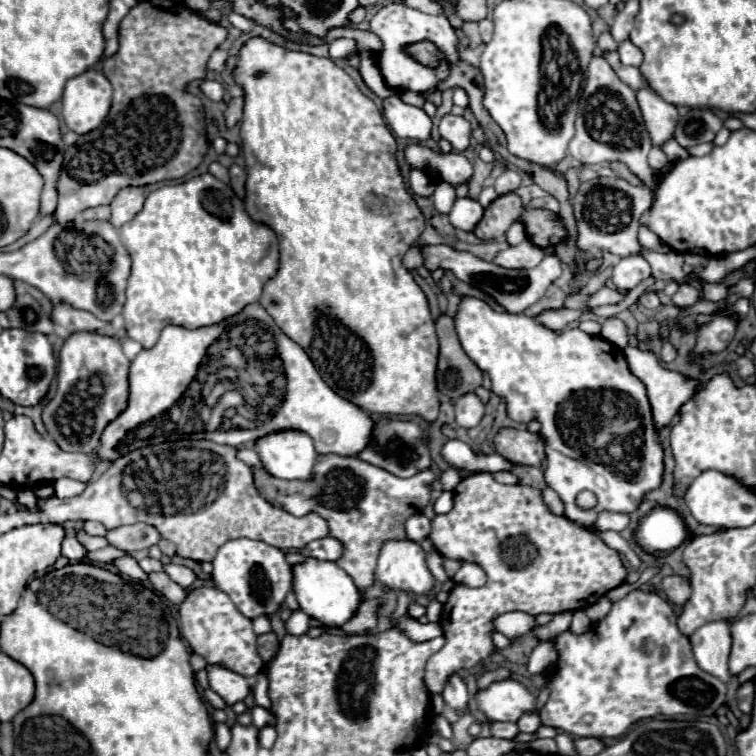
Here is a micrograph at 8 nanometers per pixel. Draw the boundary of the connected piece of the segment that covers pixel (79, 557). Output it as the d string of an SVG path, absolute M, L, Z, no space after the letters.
M77 529L67 531L67 537L65 537L65 541L63 541L61 555L65 555L71 563L87 561L87 549L79 543L79 539L77 539Z

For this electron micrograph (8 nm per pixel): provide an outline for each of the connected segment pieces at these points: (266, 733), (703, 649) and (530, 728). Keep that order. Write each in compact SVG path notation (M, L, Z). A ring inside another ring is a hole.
M263 727L261 731L259 731L259 743L261 743L261 747L265 747L265 749L271 749L273 747L273 743L275 743L275 739L277 739L277 731L273 729L273 727Z
M713 621L699 627L691 637L693 653L697 665L721 679L723 683L731 681L731 673L727 667L729 651L731 651L731 625L729 621Z
M527 713L525 717L521 717L521 721L517 721L517 727L523 733L537 733L537 729L541 727L541 719L535 713Z

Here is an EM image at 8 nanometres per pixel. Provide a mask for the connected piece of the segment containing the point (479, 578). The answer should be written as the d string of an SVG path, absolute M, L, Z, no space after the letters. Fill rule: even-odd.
M461 563L461 569L455 573L453 577L455 583L463 583L467 587L481 587L485 585L487 577L485 577L485 571L475 565L475 563Z

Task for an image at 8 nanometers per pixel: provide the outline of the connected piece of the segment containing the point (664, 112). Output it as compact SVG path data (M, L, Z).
M639 89L637 91L637 101L645 119L645 127L651 135L651 141L655 145L665 143L667 139L673 137L673 129L679 121L677 107L663 101L657 93L651 89Z

